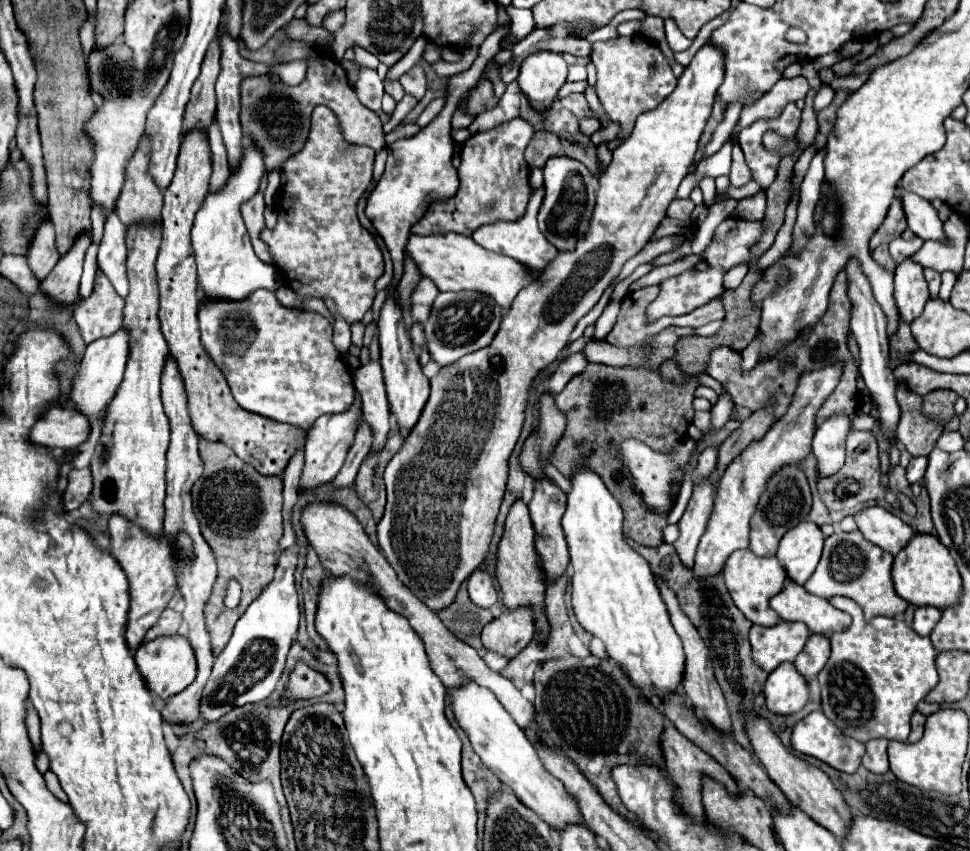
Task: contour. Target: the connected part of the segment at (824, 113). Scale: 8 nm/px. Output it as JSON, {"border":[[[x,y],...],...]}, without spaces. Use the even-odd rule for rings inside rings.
{"border":[[[836,92],[836,96],[834,96],[832,104],[830,104],[828,108],[824,108],[824,110],[820,110],[820,112],[818,112],[818,132],[816,132],[816,138],[814,138],[814,148],[816,148],[816,152],[824,146],[826,136],[828,136],[828,134],[830,134],[830,130],[834,128],[836,110],[840,108],[840,104],[842,104],[846,98],[848,98],[848,94],[846,94],[846,92]]]}

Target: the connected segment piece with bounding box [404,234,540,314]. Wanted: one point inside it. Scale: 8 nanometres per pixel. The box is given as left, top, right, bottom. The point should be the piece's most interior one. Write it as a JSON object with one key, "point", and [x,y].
{"point":[453,262]}

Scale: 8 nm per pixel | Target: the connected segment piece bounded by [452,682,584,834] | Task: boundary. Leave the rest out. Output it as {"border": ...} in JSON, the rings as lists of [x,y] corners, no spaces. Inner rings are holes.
{"border":[[[468,682],[462,688],[452,690],[452,708],[458,724],[468,734],[472,748],[482,758],[482,762],[502,780],[506,788],[518,796],[524,806],[536,812],[550,826],[550,830],[560,834],[570,824],[584,824],[574,796],[570,796],[564,784],[544,768],[534,744],[526,738],[518,724],[510,720],[492,692],[486,692],[486,688],[478,688],[478,684]]]}

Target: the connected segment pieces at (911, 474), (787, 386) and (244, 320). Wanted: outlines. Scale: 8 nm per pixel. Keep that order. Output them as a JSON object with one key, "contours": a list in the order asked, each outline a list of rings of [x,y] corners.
{"contours":[[[[922,456],[910,460],[910,464],[908,464],[908,468],[906,468],[906,476],[908,476],[908,482],[910,482],[910,484],[916,484],[916,482],[922,480],[922,476],[924,476],[924,472],[926,472],[926,464],[928,464],[928,460],[922,458]]],[[[842,270],[838,276],[836,276],[836,282],[834,282],[834,288],[830,292],[830,306],[828,306],[828,312],[822,316],[822,320],[814,326],[814,328],[808,328],[804,330],[794,342],[788,344],[788,348],[782,348],[780,356],[772,358],[772,360],[764,360],[760,364],[754,366],[754,370],[742,374],[730,374],[732,368],[740,366],[742,364],[742,358],[738,358],[736,352],[732,352],[730,348],[716,348],[712,350],[710,354],[710,366],[708,366],[708,374],[712,378],[716,378],[720,384],[726,386],[728,394],[732,396],[734,404],[736,406],[744,406],[748,408],[750,412],[756,412],[756,410],[762,410],[766,408],[768,404],[772,404],[772,414],[774,418],[782,418],[792,402],[792,396],[796,392],[796,386],[798,386],[798,378],[804,374],[804,372],[812,372],[812,370],[818,370],[818,368],[826,368],[830,364],[836,364],[836,362],[842,362],[844,364],[844,370],[842,370],[842,376],[840,376],[840,382],[836,386],[836,390],[826,398],[826,402],[822,404],[822,408],[818,410],[816,414],[816,420],[822,422],[830,416],[838,416],[838,414],[854,414],[856,412],[856,404],[858,404],[858,390],[856,390],[856,374],[858,374],[858,364],[852,356],[852,352],[848,350],[848,334],[850,334],[850,312],[852,312],[852,302],[848,298],[848,280],[846,280],[846,272]]],[[[258,290],[242,304],[200,304],[198,312],[202,344],[222,370],[236,402],[254,414],[276,422],[288,422],[308,430],[324,414],[342,414],[354,400],[354,382],[344,358],[332,346],[332,324],[318,312],[294,312],[282,308],[274,292]]]]}

